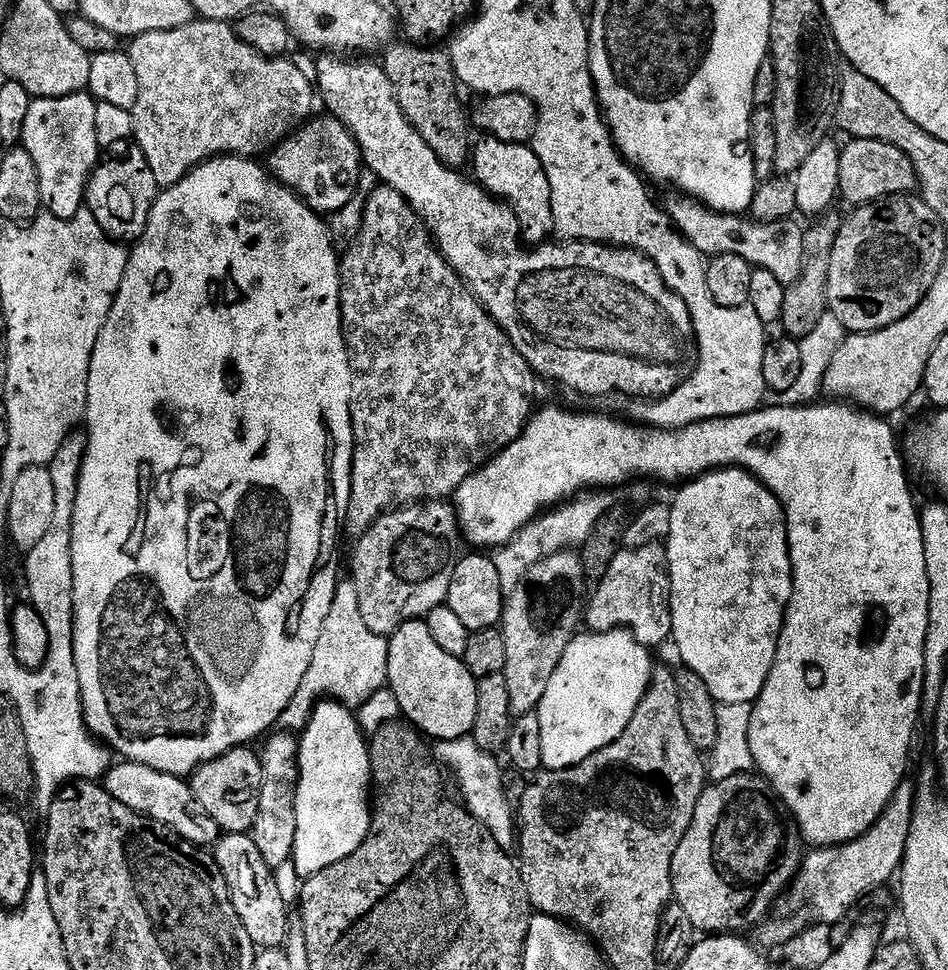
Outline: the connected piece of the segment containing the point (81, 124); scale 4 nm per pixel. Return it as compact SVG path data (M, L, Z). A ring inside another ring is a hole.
M83 91L66 97L33 99L30 114L26 114L22 147L38 166L42 205L47 215L69 220L85 207L88 179L102 159L98 130L94 130L96 106L97 101Z

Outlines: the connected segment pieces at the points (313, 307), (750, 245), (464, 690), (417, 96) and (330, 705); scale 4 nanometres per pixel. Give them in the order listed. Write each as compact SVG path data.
M225 154L225 155L223 155L223 156L218 156L218 157L215 157L215 158L213 158L213 159L211 159L211 160L206 160L206 161L204 161L204 163L203 163L203 164L199 164L199 165L198 165L198 166L197 166L197 168L193 168L193 169L192 169L192 171L191 171L191 172L188 172L188 173L186 173L186 175L184 175L184 177L183 177L183 178L181 178L181 180L179 180L179 181L178 181L178 182L177 182L177 183L176 183L176 184L171 184L171 185L170 185L170 187L168 187L168 188L166 188L166 189L163 189L163 191L161 191L161 192L160 192L160 193L159 193L159 195L157 195L157 198L156 198L156 205L154 205L154 207L153 207L153 208L152 208L152 213L151 213L151 214L150 214L150 218L149 218L149 219L148 219L148 225L147 225L147 226L146 226L146 227L145 227L145 228L144 228L144 233L142 233L142 234L141 234L141 236L140 236L140 239L139 239L139 240L137 240L137 241L135 241L135 244L134 244L134 247L133 247L133 248L132 248L132 249L131 249L131 251L129 251L129 253L128 253L128 265L127 265L127 266L126 266L126 274L122 274L122 286L118 286L118 294L117 294L117 295L116 295L116 297L115 297L115 298L114 298L114 306L113 306L113 307L112 307L112 309L111 309L111 310L110 310L110 314L109 314L109 315L108 315L108 317L107 317L107 318L106 318L106 326L102 326L102 334L98 334L98 342L94 342L94 354L93 354L93 355L92 355L92 357L91 357L91 358L90 358L90 382L89 382L89 383L88 383L88 410L87 410L87 413L86 413L86 431L87 431L87 434L88 434L88 449L87 449L87 450L86 450L86 458L85 458L85 459L84 459L84 465L83 465L83 466L82 466L82 470L81 470L81 471L80 471L80 481L79 481L79 482L78 482L78 494L77 494L77 495L76 495L76 501L75 501L75 502L74 502L74 522L73 522L73 523L72 523L72 565L73 565L73 566L74 566L74 622L73 622L73 648L74 648L74 662L76 662L76 663L77 663L77 666L78 666L78 682L79 682L79 683L80 683L80 684L81 684L81 702L82 702L82 704L83 704L83 707L84 707L84 720L85 720L85 722L86 722L86 724L87 724L87 727L88 727L88 730L89 730L89 732L90 732L90 733L91 733L91 734L92 734L92 736L94 736L94 737L96 737L96 738L99 738L99 739L100 739L100 740L101 740L101 741L103 741L103 743L104 743L104 744L105 744L105 745L107 745L107 747L108 747L108 748L110 748L110 749L111 749L111 750L112 750L112 752L113 752L113 753L116 753L116 754L119 754L119 752L121 752L121 754L122 754L122 755L124 755L124 756L121 756L121 757L123 757L123 759L124 759L124 760L125 760L125 761L128 761L128 762L131 762L131 763L134 763L134 764L145 764L145 765L146 765L146 766L150 766L150 767L151 767L151 768L156 768L156 769L158 769L158 771L160 771L160 772L169 772L169 774L171 774L171 775L172 775L172 776L179 776L179 777L181 777L181 778L188 778L188 777L191 777L191 775L192 775L192 773L193 773L193 772L195 772L195 771L196 771L196 769L197 769L197 768L199 768L199 767L200 767L200 765L201 765L201 764L205 764L205 763L206 763L206 762L210 762L210 761L211 761L211 760L213 760L213 759L214 759L214 758L218 758L218 757L219 757L219 756L221 756L221 755L222 755L222 754L226 754L226 753L227 753L227 752L228 752L228 751L229 751L229 750L230 750L230 749L232 749L232 748L239 748L239 747L241 747L241 746L248 746L248 745L251 745L251 744L252 744L252 743L253 743L253 742L252 742L252 741L251 741L251 740L256 740L256 739L258 739L258 738L259 738L259 736L260 736L260 735L262 735L262 734L263 734L263 732L266 732L266 733L265 733L265 734L268 734L268 733L271 733L271 732L272 732L272 731L273 731L273 729L275 729L275 728L276 728L276 727L277 727L277 724L278 724L278 722L279 722L279 718L280 718L280 715L282 715L282 714L283 714L283 711L284 711L284 710L286 710L286 708L287 708L287 707L288 707L288 705L289 705L289 704L290 704L290 702L291 702L291 699L292 699L292 698L294 698L294 694L296 694L296 693L297 693L297 691L298 691L298 686L299 686L299 685L301 685L301 681L302 681L302 678L303 678L303 677L305 677L305 673L306 673L306 670L308 670L308 669L309 669L309 667L310 667L310 662L311 662L311 659L312 659L312 658L313 658L313 656L314 656L314 648L315 648L315 647L316 647L316 645L317 645L317 643L318 643L318 636L319 636L319 634L320 634L320 633L321 633L321 631L322 631L322 624L323 624L323 623L324 623L324 622L325 622L325 620L326 620L326 616L327 616L327 614L328 614L328 613L330 613L330 606L331 606L331 603L332 603L332 602L334 602L334 598L335 598L335 590L336 590L336 585L337 585L337 583L338 583L338 577L339 577L339 576L340 576L340 575L341 575L341 573L340 573L340 574L339 574L339 572L340 572L340 536L341 536L341 537L342 537L342 525L343 525L343 522L344 522L344 515L345 515L345 514L346 514L346 510L347 510L347 509L348 509L348 503L349 503L349 502L350 502L350 490L351 490L351 489L352 489L352 442L353 442L353 438L352 438L352 419L351 419L351 418L350 418L350 390L351 390L351 389L352 389L352 367L351 367L351 366L350 366L350 358L349 358L349 357L348 357L348 347L347 347L347 346L346 346L346 342L345 342L345 341L344 341L344 327L343 327L343 326L342 326L342 318L341 318L341 317L340 317L340 256L339 256L339 255L338 255L338 251L337 251L337 252L336 252L336 249L338 249L338 248L337 248L337 245L336 245L336 244L335 244L335 243L334 243L334 241L333 241L333 239L332 239L332 236L331 236L331 234L330 234L330 232L329 232L329 231L328 231L328 226L327 226L327 223L325 223L325 221L324 221L324 220L323 220L323 219L321 219L321 217L320 217L320 216L319 216L319 215L318 215L318 213L317 213L317 212L315 212L315 211L314 211L314 210L313 210L313 208L312 208L312 207L310 207L310 205L308 205L308 204L307 204L307 202L306 202L306 201L304 201L304 200L303 200L303 199L302 199L302 198L301 198L301 197L299 197L299 196L297 196L297 195L296 195L296 193L294 193L294 192L291 192L291 191L290 191L290 189L289 189L289 188L288 188L288 187L287 187L287 186L285 186L285 185L284 185L284 184L282 184L282 183L280 183L280 181L279 181L279 180L277 180L277 179L276 179L276 177L275 177L275 176L273 176L273 175L272 175L272 173L271 173L271 172L269 172L269 171L267 171L267 170L265 170L265 169L264 169L264 168L263 168L263 167L261 167L261 165L260 165L260 168L261 168L261 169L260 169L260 168L259 168L259 166L258 166L258 165L256 165L256 163L257 163L257 161L256 161L256 160L255 160L255 159L252 159L252 158L245 158L245 157L242 157L242 156L233 156L233 155L231 155L231 154Z
M676 194L668 206L666 204L666 215L672 227L706 258L738 255L753 269L770 270L770 274L774 274L774 278L778 278L778 282L785 286L792 284L802 274L804 228L796 225L795 219L760 224L740 214L716 212L687 194Z
M423 619L407 620L388 640L387 687L398 698L403 719L433 741L457 740L475 726L478 680L461 657L448 654L434 642Z
M393 42L382 52L382 57L384 56L382 67L394 86L398 106L402 106L402 114L406 114L406 118L412 123L414 130L418 130L418 134L422 134L422 138L426 140L426 146L430 146L430 150L434 150L434 154L438 154L438 158L447 168L463 169L470 160L470 140L468 144L470 120L464 117L464 110L460 106L459 98L456 97L458 81L452 65L452 57L448 55L447 51L440 49L439 52L436 48L428 48L436 46L421 46L416 42L403 43Z
M339 702L317 703L312 717L299 737L300 773L296 783L296 829L292 846L291 867L296 867L300 878L307 878L349 858L362 846L370 830L373 805L370 803L372 783L372 754L369 741L358 726L353 709Z

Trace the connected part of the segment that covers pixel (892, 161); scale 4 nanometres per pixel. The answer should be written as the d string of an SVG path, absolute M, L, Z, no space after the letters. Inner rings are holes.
M849 139L840 149L838 162L838 182L840 196L848 199L852 206L874 204L887 200L889 196L907 196L918 188L914 162L898 150L898 146L890 146L877 140Z

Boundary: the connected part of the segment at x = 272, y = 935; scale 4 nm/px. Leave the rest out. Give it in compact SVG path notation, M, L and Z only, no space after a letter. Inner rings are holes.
M227 833L216 842L212 853L216 865L226 878L235 914L243 922L252 944L260 950L283 947L288 936L290 918L286 916L284 898L274 878L275 873L262 858L251 835Z

